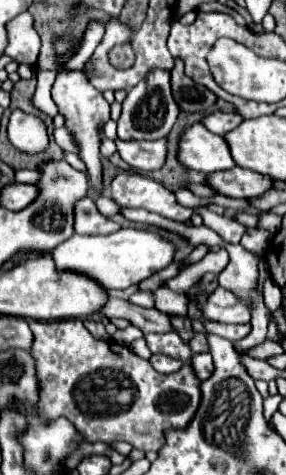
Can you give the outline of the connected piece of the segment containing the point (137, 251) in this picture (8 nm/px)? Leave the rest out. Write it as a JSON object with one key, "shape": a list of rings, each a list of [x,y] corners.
{"shape":[[[122,228],[118,232],[106,236],[80,236],[74,234],[64,244],[58,244],[52,252],[56,266],[60,270],[74,270],[86,276],[94,276],[106,290],[126,290],[128,286],[138,286],[142,280],[150,278],[152,274],[164,270],[172,264],[176,254],[174,244],[160,236],[154,230],[140,230],[140,228]]]}

